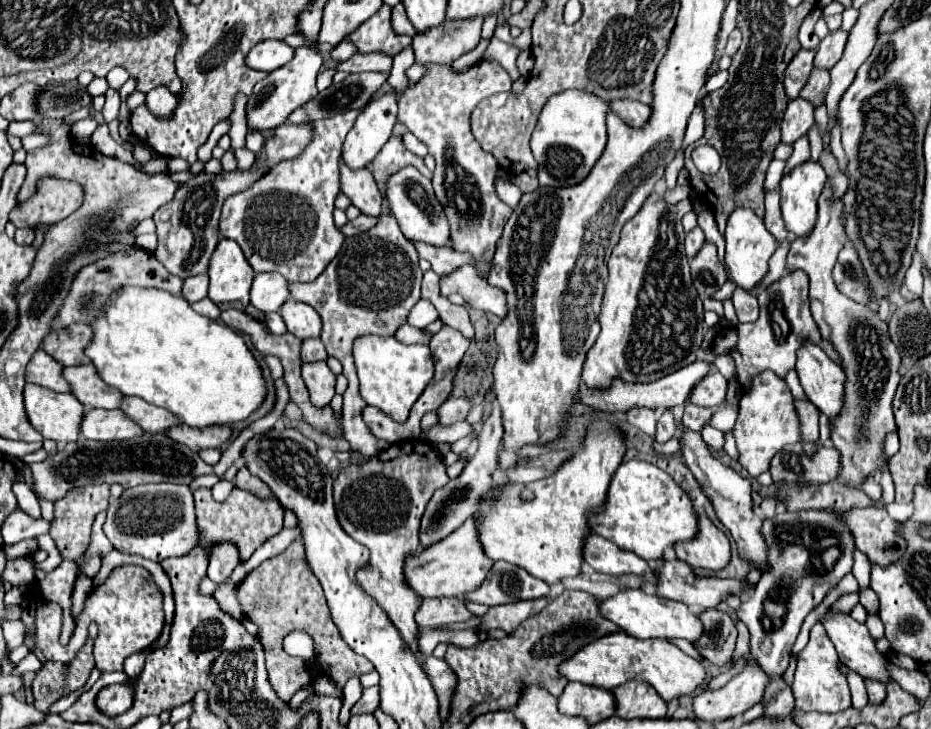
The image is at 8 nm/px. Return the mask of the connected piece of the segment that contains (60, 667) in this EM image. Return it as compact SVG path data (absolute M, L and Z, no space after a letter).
M97 624L89 626L89 638L87 644L79 650L73 662L61 664L61 662L47 662L33 680L33 696L35 696L35 708L41 712L49 712L51 704L59 698L83 688L87 684L87 678L91 670L95 668L93 660L93 642L97 636Z

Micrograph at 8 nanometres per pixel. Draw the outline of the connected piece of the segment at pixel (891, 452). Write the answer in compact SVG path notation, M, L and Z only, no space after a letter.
M889 432L887 438L885 438L885 452L883 452L883 458L885 460L891 460L895 456L895 452L899 450L899 437L897 432Z

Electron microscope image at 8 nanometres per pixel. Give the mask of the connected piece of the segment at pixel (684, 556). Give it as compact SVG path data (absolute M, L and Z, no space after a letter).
M699 514L699 532L695 540L675 544L675 554L691 568L717 572L731 562L731 544L729 538L713 526L705 514Z

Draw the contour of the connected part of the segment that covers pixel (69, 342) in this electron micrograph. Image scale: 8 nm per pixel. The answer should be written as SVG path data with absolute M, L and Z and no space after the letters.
M71 324L69 328L51 332L45 336L43 350L49 352L63 366L81 366L89 364L85 356L85 348L91 344L91 326L87 324Z

